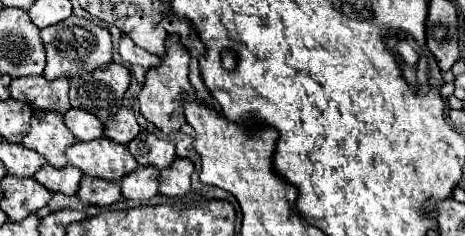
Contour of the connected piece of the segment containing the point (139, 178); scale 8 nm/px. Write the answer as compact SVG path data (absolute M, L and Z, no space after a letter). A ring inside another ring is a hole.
M139 167L121 179L121 193L125 199L147 201L159 193L159 169Z

